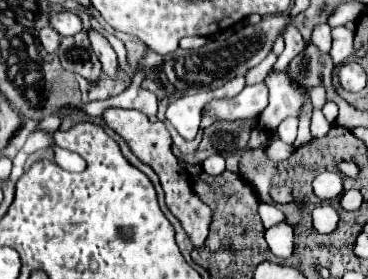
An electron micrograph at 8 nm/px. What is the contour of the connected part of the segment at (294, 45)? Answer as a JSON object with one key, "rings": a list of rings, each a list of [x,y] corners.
{"rings":[[[289,23],[289,25],[283,29],[283,37],[285,37],[285,51],[279,55],[277,63],[273,65],[275,69],[285,69],[285,67],[289,65],[289,61],[291,61],[299,51],[303,51],[305,45],[307,45],[307,41],[301,37],[301,33],[295,29],[293,23]]]}

